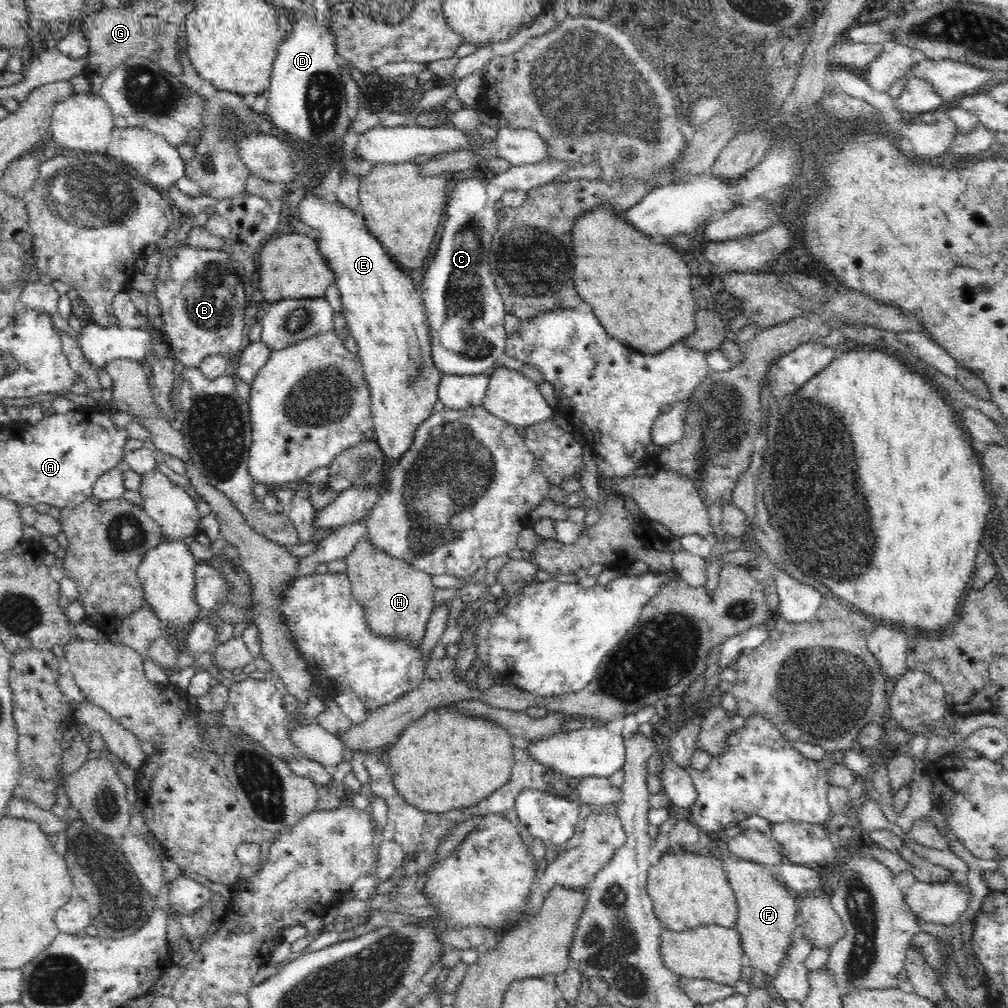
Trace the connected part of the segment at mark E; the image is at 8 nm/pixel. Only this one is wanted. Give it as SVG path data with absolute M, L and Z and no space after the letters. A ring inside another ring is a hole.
M318 189L315 194L313 192L305 192L304 198L300 201L298 208L298 214L300 219L304 221L310 228L314 230L320 231L320 236L316 239L316 243L318 243L318 247L320 253L324 256L324 259L327 261L330 269L334 271L335 282L337 288L340 290L342 309L341 313L346 317L346 324L348 326L349 334L352 335L358 345L358 356L360 357L360 361L362 361L362 368L364 369L364 377L366 377L366 382L368 382L368 387L370 388L370 406L372 411L373 418L373 428L374 432L376 432L376 442L380 445L381 451L384 453L386 464L388 465L388 470L385 476L387 476L387 480L384 479L381 482L381 485L372 485L368 486L355 486L352 488L347 488L343 490L336 497L336 500L326 506L326 508L322 508L322 510L316 511L316 516L314 516L314 527L323 528L325 530L333 530L336 527L346 526L354 523L355 521L360 521L364 518L368 518L371 514L372 508L374 508L374 504L380 500L380 495L388 490L388 486L390 486L390 468L408 452L408 448L412 446L412 440L414 440L414 434L416 434L416 430L418 430L418 426L430 418L430 414L434 412L434 404L438 402L438 392L439 385L442 376L442 372L437 368L435 362L433 361L433 356L431 355L431 334L430 334L430 325L428 324L426 309L422 304L423 300L420 294L416 291L416 284L414 284L414 280L410 278L410 276L406 276L396 264L392 263L387 252L382 247L382 243L376 239L376 237L367 230L366 225L364 224L363 216L359 216L353 210L348 210L339 200L335 203L330 203L325 199L324 192L322 189Z

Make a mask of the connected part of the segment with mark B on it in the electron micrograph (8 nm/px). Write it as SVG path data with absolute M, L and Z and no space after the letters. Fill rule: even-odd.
M186 244L172 249L160 260L159 271L154 283L164 330L168 335L165 343L172 350L178 362L194 368L212 354L222 355L228 361L243 350L242 343L246 338L244 334L246 294L240 288L240 278L232 265L232 256L223 251L196 249Z

